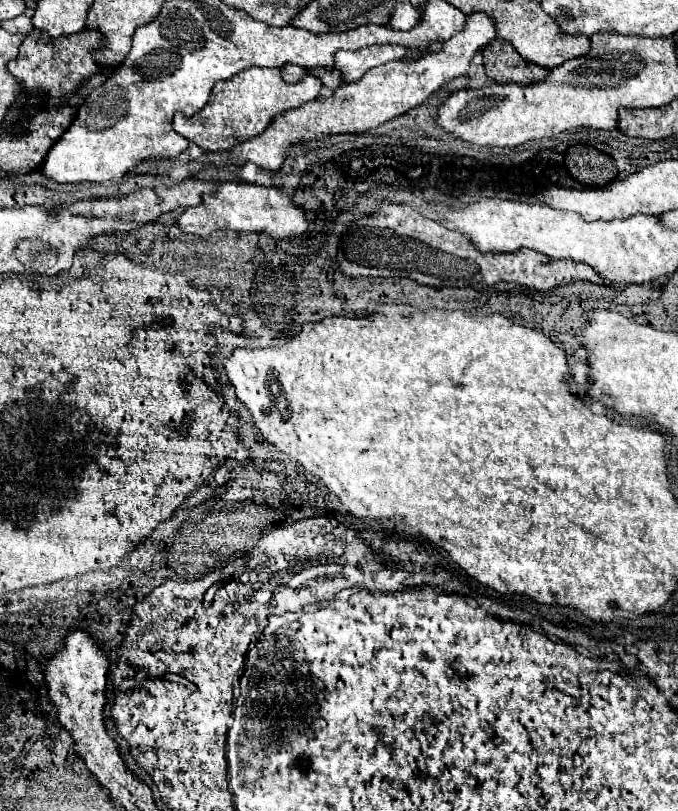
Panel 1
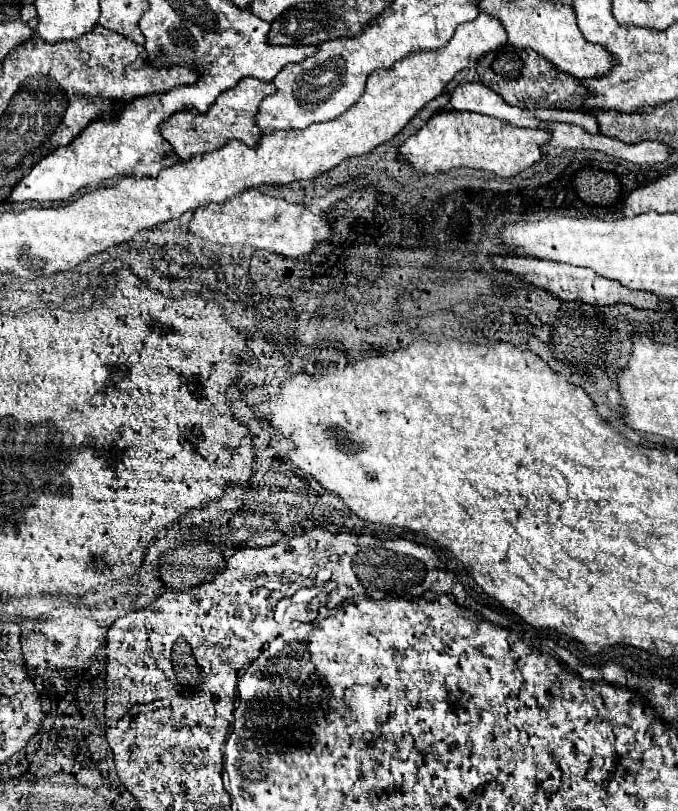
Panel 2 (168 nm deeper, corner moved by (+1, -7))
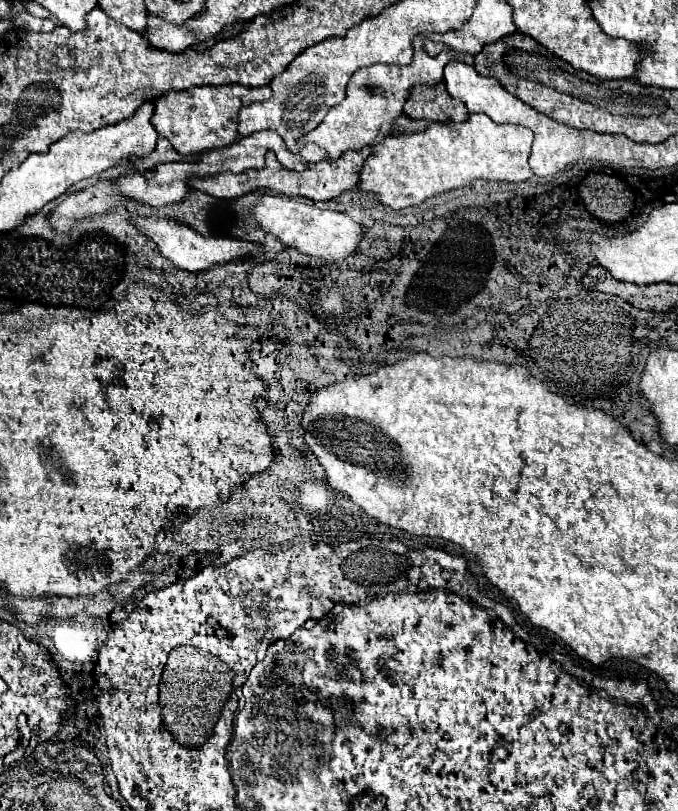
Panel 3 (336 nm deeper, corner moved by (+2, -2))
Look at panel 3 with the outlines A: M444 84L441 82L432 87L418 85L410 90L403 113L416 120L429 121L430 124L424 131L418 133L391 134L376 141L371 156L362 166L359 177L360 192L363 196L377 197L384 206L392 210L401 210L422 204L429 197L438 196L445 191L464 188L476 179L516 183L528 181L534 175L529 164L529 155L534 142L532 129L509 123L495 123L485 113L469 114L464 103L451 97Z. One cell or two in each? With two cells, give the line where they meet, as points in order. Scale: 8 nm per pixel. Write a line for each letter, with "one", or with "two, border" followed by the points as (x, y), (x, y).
A: two, border (469, 114), (461, 121), (433, 120), (430, 122)

